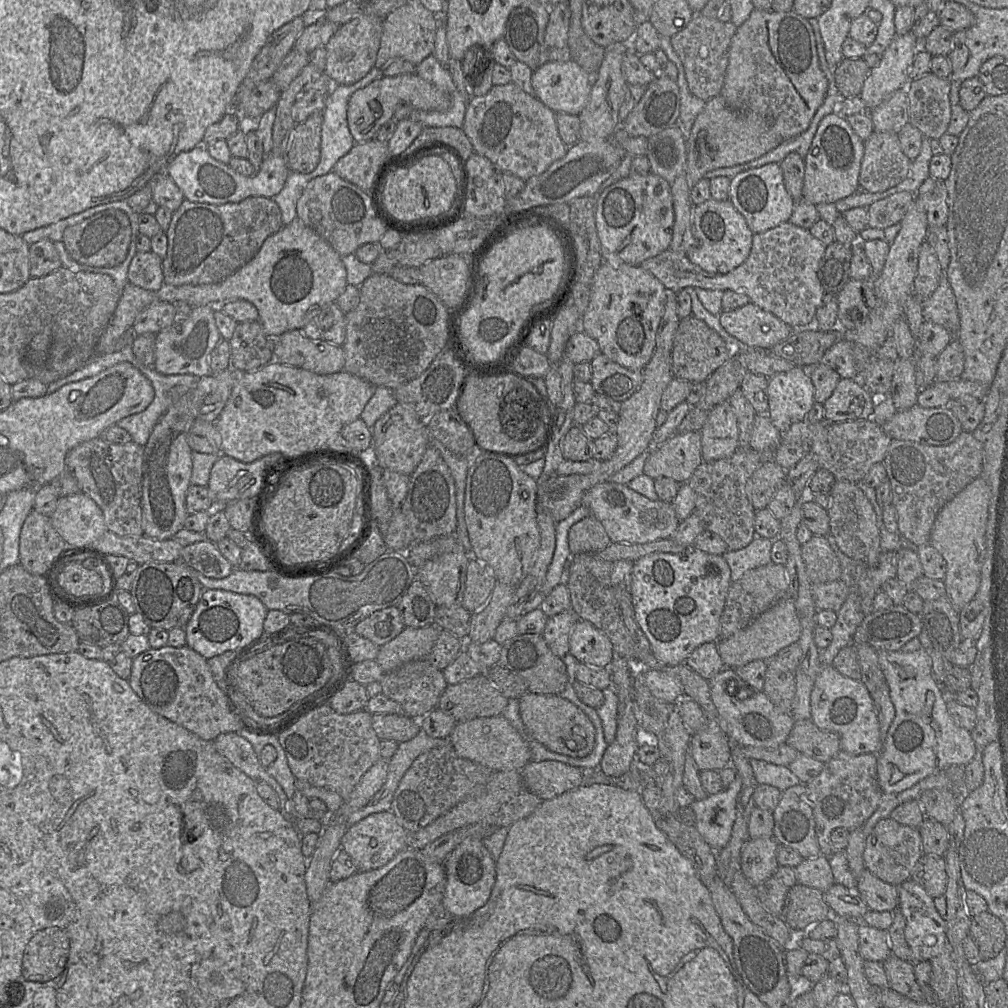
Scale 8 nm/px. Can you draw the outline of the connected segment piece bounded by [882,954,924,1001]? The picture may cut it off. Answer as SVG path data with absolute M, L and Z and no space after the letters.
M891 954L882 963L892 990L912 1000L924 1001L923 993L914 974L913 961L905 961Z

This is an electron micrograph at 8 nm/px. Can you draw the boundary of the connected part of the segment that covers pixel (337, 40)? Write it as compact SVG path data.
M363 15L339 26L325 45L325 74L333 85L352 85L361 80L373 66L382 34L382 18Z

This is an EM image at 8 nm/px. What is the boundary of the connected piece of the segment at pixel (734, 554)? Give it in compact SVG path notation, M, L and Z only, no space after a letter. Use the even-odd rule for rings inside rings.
M755 537L746 547L727 550L723 558L730 567L731 581L737 581L747 570L771 563L773 540Z

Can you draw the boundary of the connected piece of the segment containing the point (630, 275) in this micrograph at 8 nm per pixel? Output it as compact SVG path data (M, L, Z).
M603 262L596 271L580 330L593 338L600 352L627 369L643 369L655 351L655 338L664 314L668 290L641 266Z

